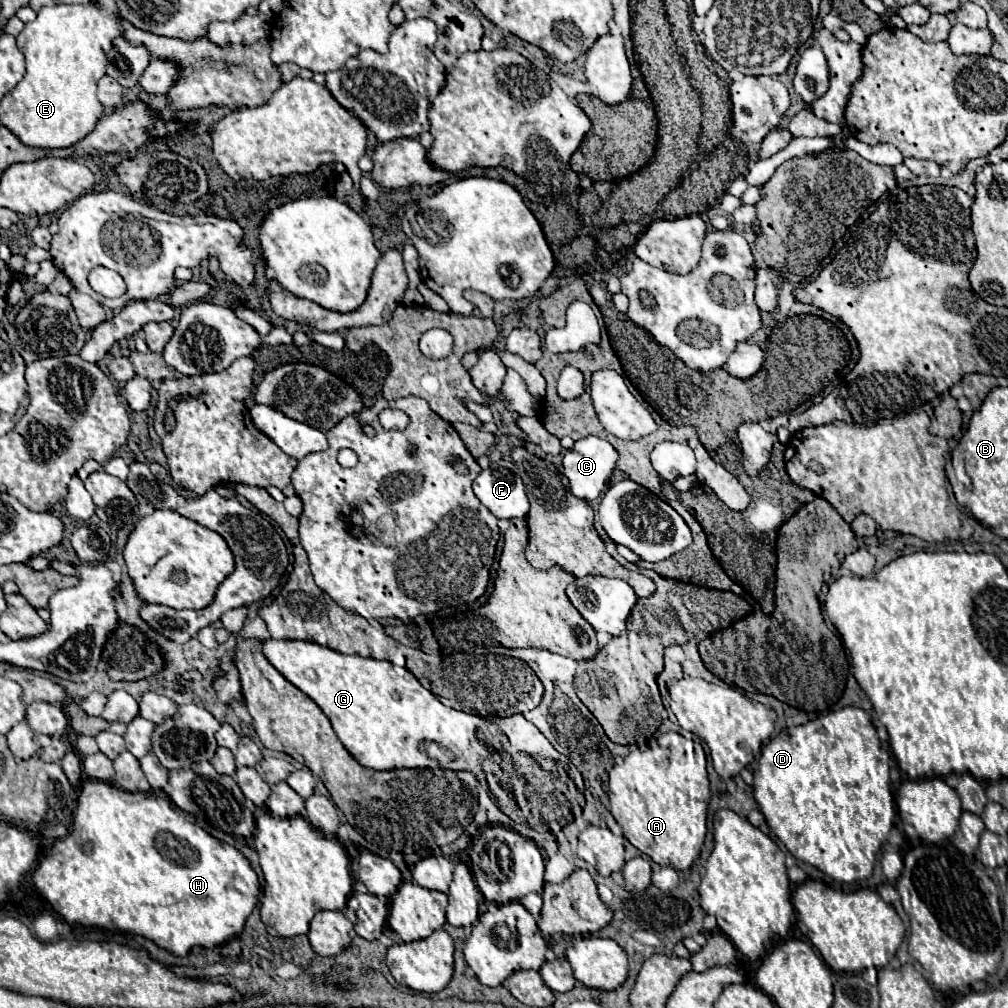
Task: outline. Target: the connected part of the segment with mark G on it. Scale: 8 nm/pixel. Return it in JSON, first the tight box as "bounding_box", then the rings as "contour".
{"bounding_box":[262,638,528,824],"contour":[[[274,638],[262,640],[262,654],[288,682],[320,706],[340,742],[362,766],[372,770],[450,768],[470,770],[476,776],[482,768],[490,792],[498,790],[494,798],[498,798],[496,804],[500,810],[514,822],[528,824],[528,818],[516,802],[516,782],[520,782],[520,778],[514,774],[510,780],[510,770],[500,770],[498,732],[488,718],[480,742],[476,730],[484,726],[484,718],[444,706],[410,670],[386,660],[362,658],[358,654],[346,656],[308,640]]]}

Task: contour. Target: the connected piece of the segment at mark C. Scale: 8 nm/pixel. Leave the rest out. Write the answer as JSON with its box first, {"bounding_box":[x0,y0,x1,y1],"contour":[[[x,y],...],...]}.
{"bounding_box":[562,436,618,502],"contour":[[[588,436],[588,438],[582,438],[578,442],[574,442],[574,446],[570,450],[566,450],[564,454],[564,460],[562,460],[562,474],[568,478],[570,482],[570,492],[580,498],[580,500],[586,500],[586,502],[592,502],[596,498],[600,498],[604,494],[604,490],[608,488],[608,482],[610,482],[610,476],[614,472],[614,466],[616,466],[616,460],[618,460],[618,452],[614,450],[614,446],[598,436]]]}

